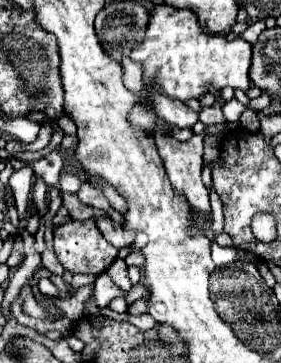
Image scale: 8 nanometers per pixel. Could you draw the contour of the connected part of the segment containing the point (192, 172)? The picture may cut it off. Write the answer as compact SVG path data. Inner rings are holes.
M204 134L200 136L192 136L190 140L186 142L178 142L174 136L154 136L156 138L156 146L158 146L158 152L164 160L164 166L166 166L166 172L170 176L170 182L174 184L174 188L186 196L188 204L192 210L200 212L200 214L210 214L212 208L210 208L210 192L208 188L202 184L200 180L200 172L202 172L202 138Z

